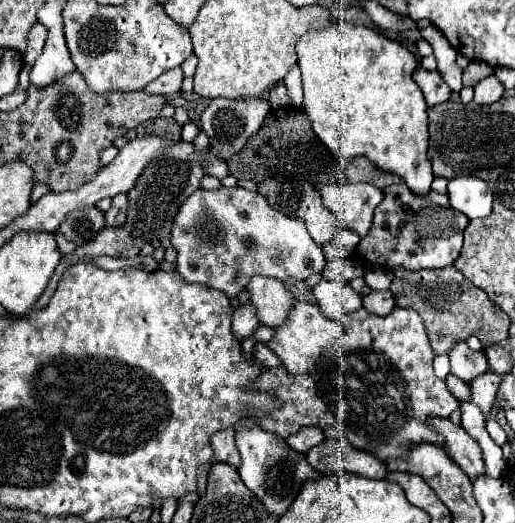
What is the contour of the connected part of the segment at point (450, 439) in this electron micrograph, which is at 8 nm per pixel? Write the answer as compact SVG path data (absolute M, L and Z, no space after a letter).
M430 418L430 426L436 432L442 432L446 454L470 476L470 480L476 480L478 476L486 474L482 448L462 426L452 424L450 420L434 420L434 418Z

